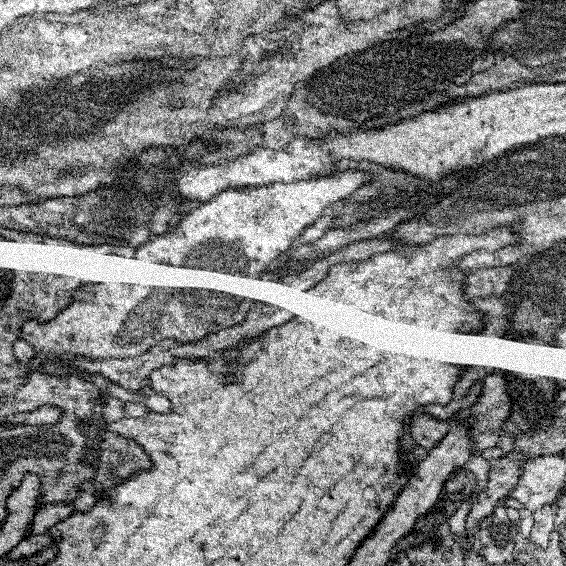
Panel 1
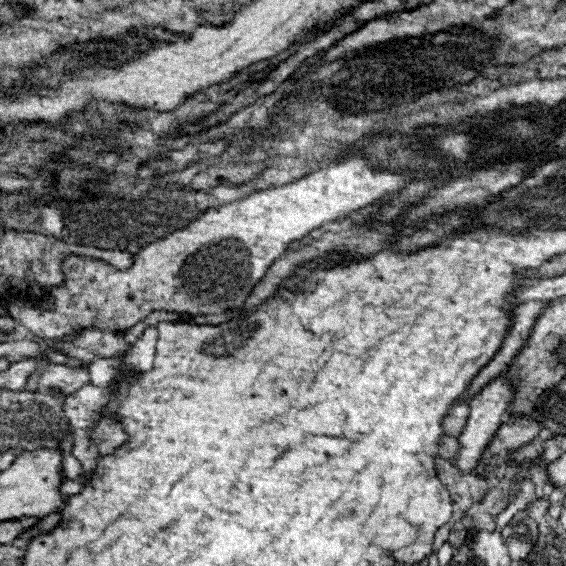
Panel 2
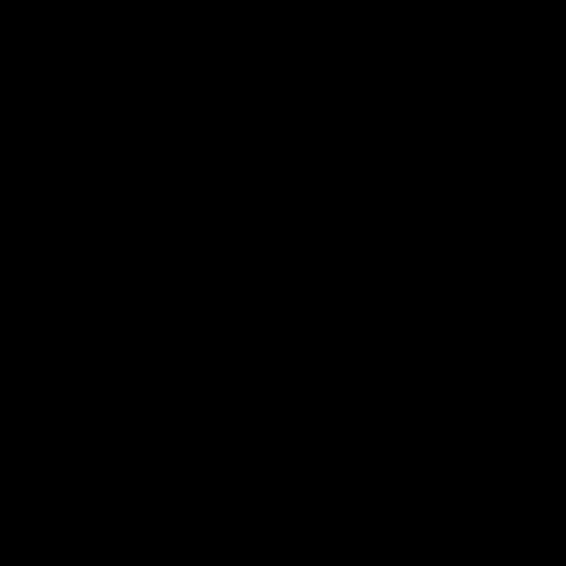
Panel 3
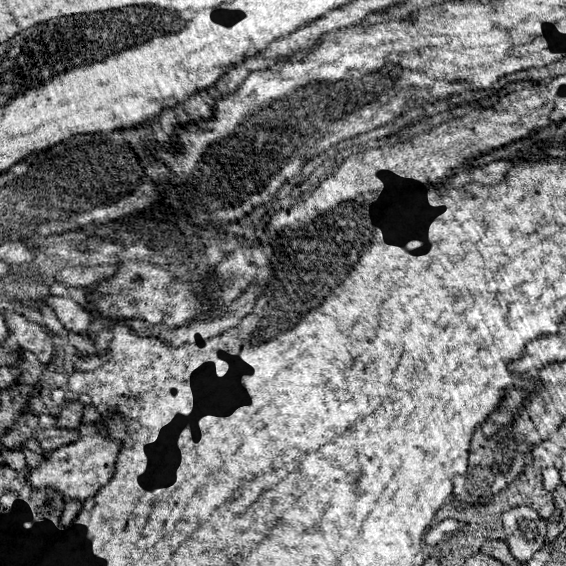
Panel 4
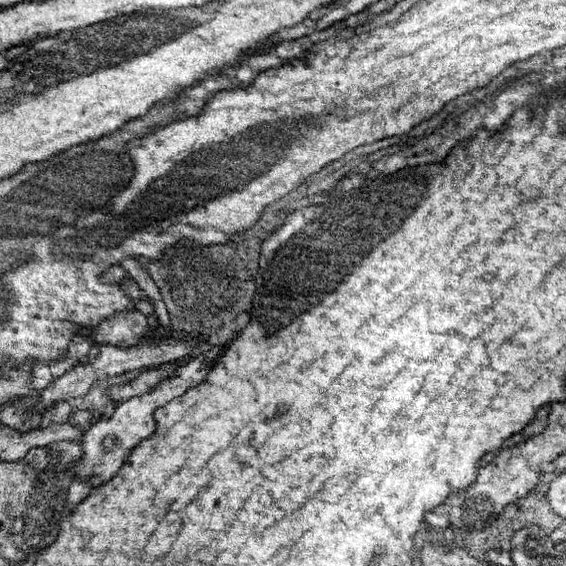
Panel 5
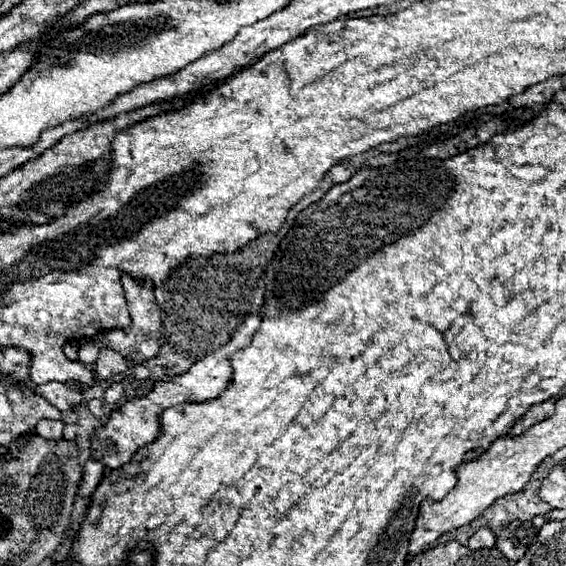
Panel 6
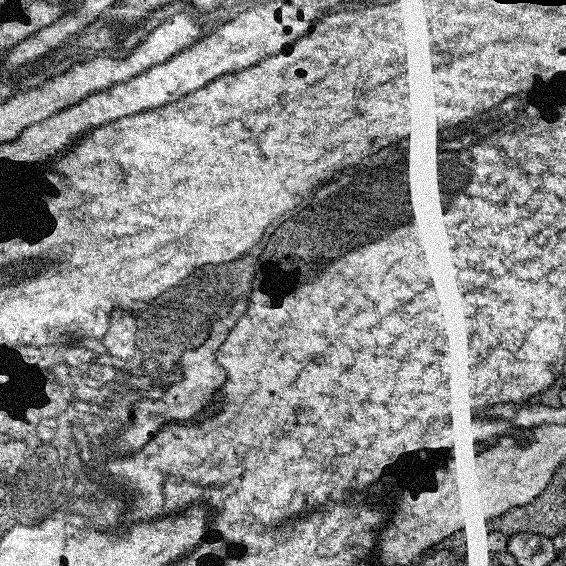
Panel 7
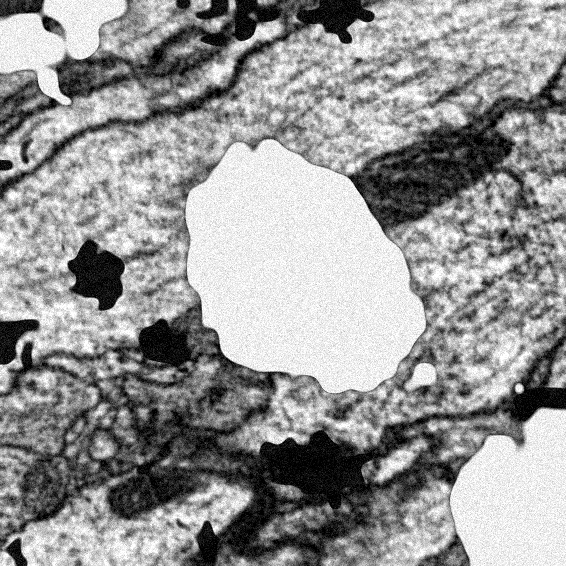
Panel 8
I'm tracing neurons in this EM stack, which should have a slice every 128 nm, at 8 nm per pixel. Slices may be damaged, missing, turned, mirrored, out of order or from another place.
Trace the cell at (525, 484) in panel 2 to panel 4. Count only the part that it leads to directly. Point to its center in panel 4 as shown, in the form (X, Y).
(553, 478)

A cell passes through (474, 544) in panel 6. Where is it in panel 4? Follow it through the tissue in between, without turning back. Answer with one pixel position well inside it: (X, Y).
(499, 550)

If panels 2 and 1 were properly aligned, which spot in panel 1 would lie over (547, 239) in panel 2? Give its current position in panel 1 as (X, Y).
(541, 217)

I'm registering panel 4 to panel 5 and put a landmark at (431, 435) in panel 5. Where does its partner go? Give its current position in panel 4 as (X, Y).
(438, 424)

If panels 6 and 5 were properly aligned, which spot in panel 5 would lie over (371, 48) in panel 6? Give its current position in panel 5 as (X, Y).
(371, 57)

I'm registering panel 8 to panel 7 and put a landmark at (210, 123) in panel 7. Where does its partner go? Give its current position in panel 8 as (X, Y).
(231, 134)

